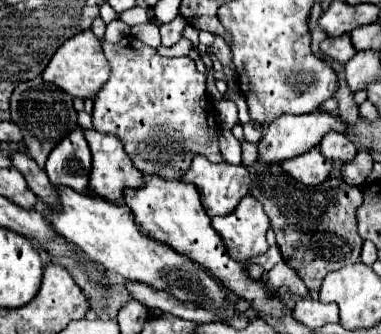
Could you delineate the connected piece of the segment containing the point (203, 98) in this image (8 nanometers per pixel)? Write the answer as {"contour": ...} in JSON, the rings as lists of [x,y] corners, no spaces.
{"contour":[[[123,38],[117,44],[103,42],[111,76],[95,96],[93,128],[121,138],[125,152],[143,174],[161,174],[163,178],[181,178],[195,154],[203,154],[211,162],[221,162],[217,136],[219,126],[213,114],[213,102],[205,90],[205,74],[197,72],[191,58],[167,58],[137,38]]]}

